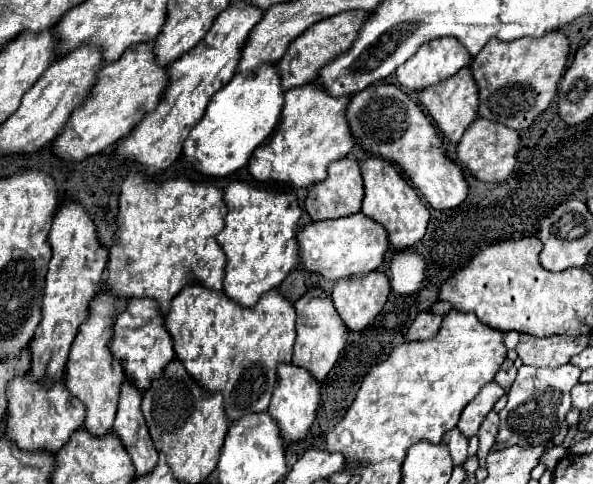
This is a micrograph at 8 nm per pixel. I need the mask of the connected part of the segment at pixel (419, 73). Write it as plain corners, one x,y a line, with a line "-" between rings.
437,38
427,42
405,62
405,66
397,68
397,80
407,90
423,90
427,86
435,86
451,76
455,76
461,68
469,66
471,56
455,38

